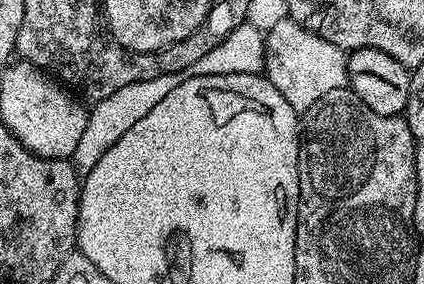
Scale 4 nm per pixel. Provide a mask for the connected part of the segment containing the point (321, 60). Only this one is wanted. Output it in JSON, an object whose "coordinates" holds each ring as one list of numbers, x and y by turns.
{"coordinates":[[290,18,277,22,277,26,273,26,273,30,265,35,267,41,263,72,269,83,281,90,285,102,293,106,296,114,306,112,309,106,313,106,313,102,325,98,325,94,341,92,348,87,348,53,333,46,333,42,325,42,325,38,305,30]]}

